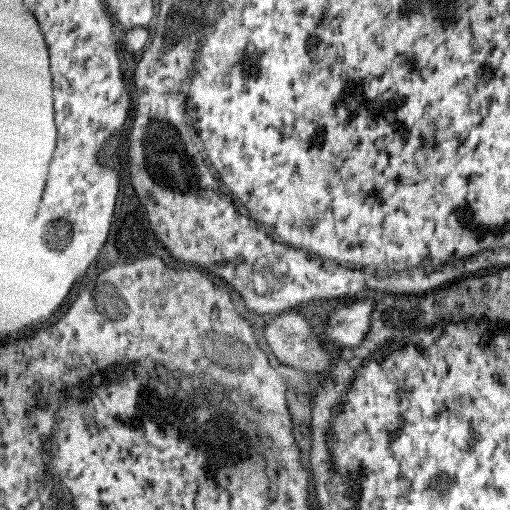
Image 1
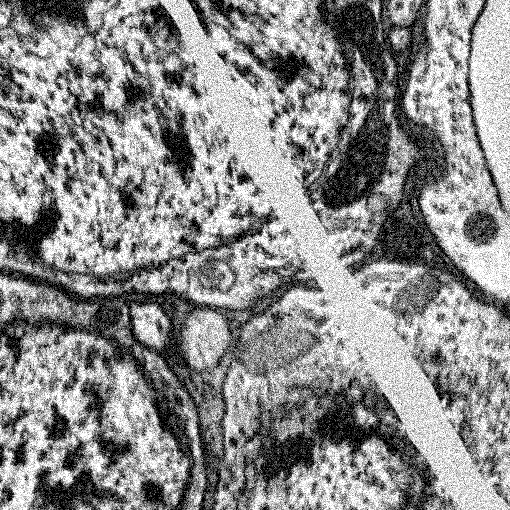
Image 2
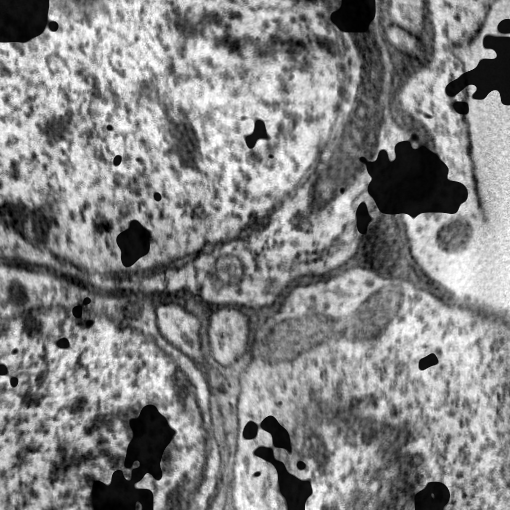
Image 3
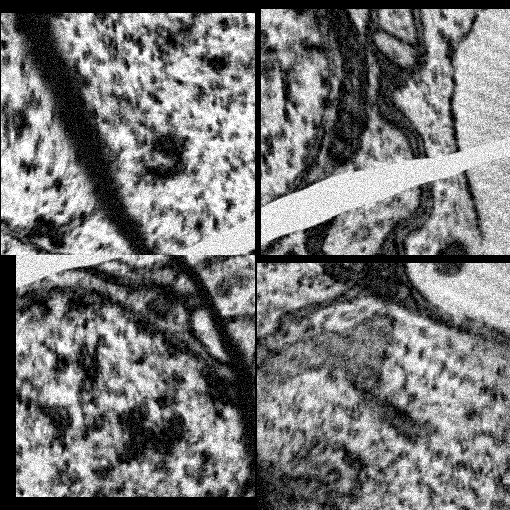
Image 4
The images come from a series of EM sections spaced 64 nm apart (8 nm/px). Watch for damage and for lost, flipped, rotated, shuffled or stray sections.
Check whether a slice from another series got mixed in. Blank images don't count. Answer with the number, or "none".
none

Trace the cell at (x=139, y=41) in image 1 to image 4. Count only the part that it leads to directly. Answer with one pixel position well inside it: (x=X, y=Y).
(x=403, y=54)

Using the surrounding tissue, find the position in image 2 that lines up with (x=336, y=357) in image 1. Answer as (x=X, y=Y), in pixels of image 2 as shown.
(x=156, y=356)

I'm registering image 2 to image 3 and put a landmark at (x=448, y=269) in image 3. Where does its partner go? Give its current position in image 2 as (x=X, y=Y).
(x=480, y=264)

